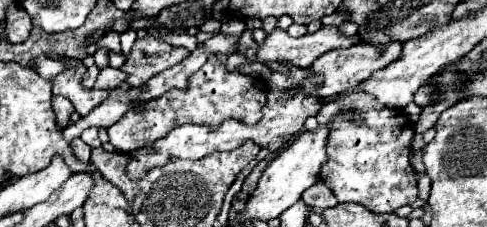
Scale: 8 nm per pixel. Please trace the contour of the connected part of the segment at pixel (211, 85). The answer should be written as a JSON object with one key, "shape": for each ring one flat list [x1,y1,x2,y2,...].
{"shape":[[211,55,207,63,189,77,187,89,169,89,165,95,145,101,141,109,131,109,127,117,117,121,107,129,109,143,115,147,117,153,131,153,143,145,149,145,161,137,165,137,171,129,197,123,197,125,213,125,217,127,223,119,237,117,245,123,257,123,261,119,261,107,267,101,267,87,261,79,239,73,239,71,225,71,223,63]]}

